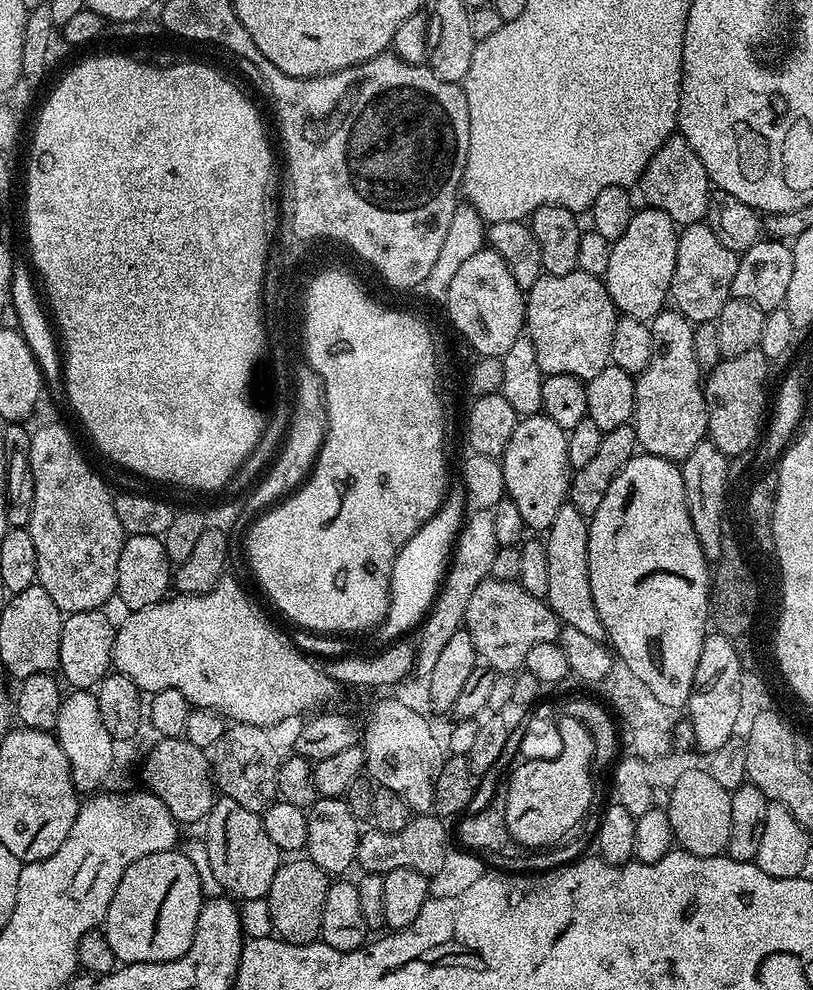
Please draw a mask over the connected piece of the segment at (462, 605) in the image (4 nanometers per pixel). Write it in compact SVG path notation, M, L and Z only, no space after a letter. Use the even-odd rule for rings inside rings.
M491 511L472 512L465 519L460 533L456 535L456 542L452 549L448 570L440 585L440 591L437 592L436 599L432 601L427 616L419 625L420 640L418 639L416 644L414 669L417 677L420 675L420 678L426 678L430 670L434 670L442 649L450 643L450 637L463 629L466 605L469 604L470 597L473 596L474 590L478 590L482 581L491 577L497 547L494 538L494 518Z

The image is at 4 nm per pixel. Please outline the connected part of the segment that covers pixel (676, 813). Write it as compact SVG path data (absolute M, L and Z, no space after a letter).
M688 766L667 794L666 811L670 818L672 838L683 851L695 856L719 856L727 853L732 793L726 790L726 786L710 778L710 774L703 767Z

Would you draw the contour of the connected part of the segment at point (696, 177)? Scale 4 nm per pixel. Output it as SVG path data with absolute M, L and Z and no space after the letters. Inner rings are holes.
M673 134L666 138L666 142L662 142L640 175L638 191L644 195L643 203L647 207L662 210L662 214L666 214L678 226L699 224L708 215L710 181L706 166L702 166L702 158L690 150L690 142L686 142L683 134Z

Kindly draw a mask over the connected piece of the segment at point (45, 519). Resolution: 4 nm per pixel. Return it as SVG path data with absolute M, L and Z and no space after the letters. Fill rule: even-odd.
M57 422L41 423L36 429L37 432L31 433L32 441L27 448L28 465L32 471L34 478L34 510L30 510L30 522L27 530L30 534L30 539L34 542L35 557L37 558L37 570L35 583L42 590L46 590L46 594L50 594L50 599L54 601L54 606L58 606L61 613L67 614L70 612L95 612L105 607L104 603L108 599L113 599L116 596L116 583L118 582L118 558L122 558L122 546L126 539L126 533L122 522L118 522L118 510L114 510L114 502L116 496L113 489L103 475L99 476L94 469L88 465L86 457L80 453L80 448L76 445L76 440Z

